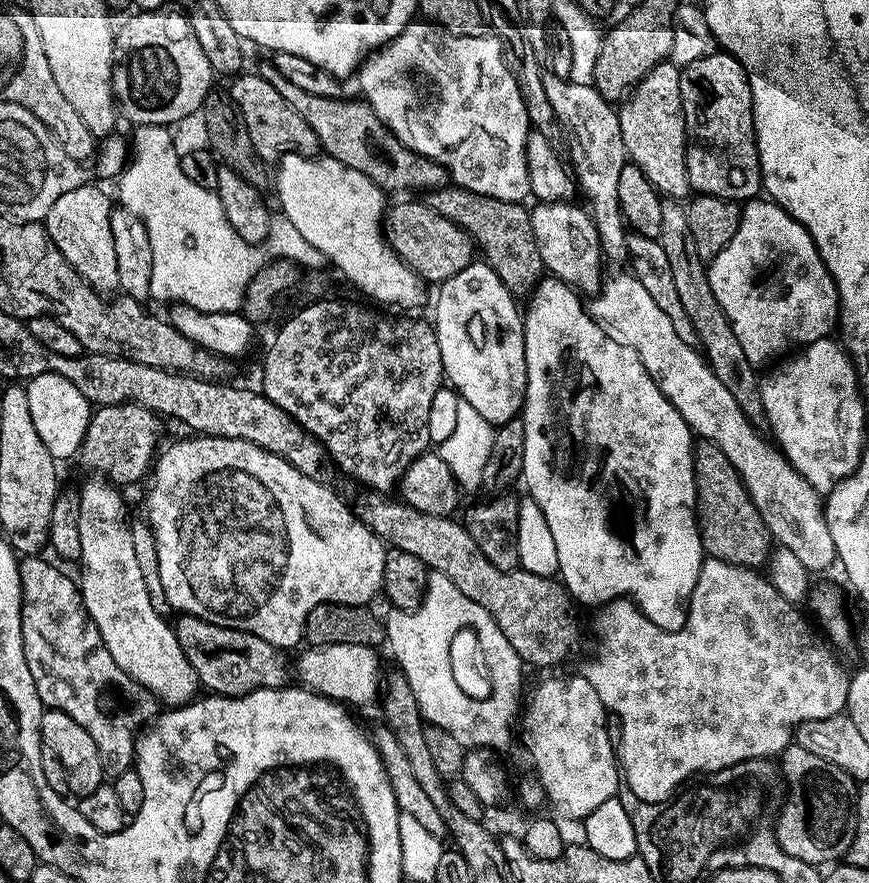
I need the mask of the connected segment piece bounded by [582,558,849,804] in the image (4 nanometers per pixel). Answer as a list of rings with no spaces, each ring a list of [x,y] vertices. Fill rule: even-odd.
[[[708,558],[700,568],[698,582],[694,586],[692,597],[688,599],[686,622],[676,632],[667,632],[654,626],[654,622],[650,622],[650,618],[646,618],[646,614],[642,614],[639,608],[627,598],[611,600],[597,611],[600,613],[596,616],[596,656],[590,657],[585,662],[582,674],[590,682],[590,686],[598,690],[598,698],[602,698],[605,709],[615,719],[616,716],[620,719],[620,732],[624,735],[625,742],[628,743],[628,748],[621,747],[618,752],[619,759],[622,761],[622,776],[626,781],[626,788],[637,796],[635,799],[639,803],[663,804],[665,800],[672,799],[681,785],[701,774],[717,772],[740,764],[744,760],[775,757],[788,747],[793,739],[796,725],[802,723],[803,720],[830,718],[841,715],[845,711],[848,702],[849,677],[846,672],[844,676],[835,654],[816,637],[815,630],[808,628],[800,610],[797,605],[782,598],[778,590],[774,590],[767,575],[750,568]]]

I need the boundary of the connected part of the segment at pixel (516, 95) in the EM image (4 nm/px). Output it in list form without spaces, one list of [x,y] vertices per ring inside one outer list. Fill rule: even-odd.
[[[413,22],[408,24],[398,38],[394,38],[383,48],[379,49],[367,62],[361,63],[354,73],[354,81],[360,87],[359,95],[374,110],[374,114],[384,123],[392,135],[397,136],[404,146],[418,156],[425,156],[428,160],[440,164],[448,171],[449,181],[457,188],[465,188],[474,194],[482,194],[490,198],[498,198],[502,202],[514,202],[519,204],[529,199],[532,187],[530,186],[530,174],[528,173],[528,136],[530,125],[526,114],[526,102],[522,102],[522,94],[518,90],[518,82],[514,74],[506,66],[504,51],[500,46],[500,40],[494,34],[483,36],[455,36],[437,24],[431,22]]]

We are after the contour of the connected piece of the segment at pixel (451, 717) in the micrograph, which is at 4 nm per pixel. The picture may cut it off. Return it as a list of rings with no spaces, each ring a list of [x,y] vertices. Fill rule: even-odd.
[[[433,571],[428,573],[426,594],[418,610],[403,612],[392,608],[389,613],[384,620],[386,644],[392,647],[393,658],[400,663],[397,664],[399,671],[410,682],[410,690],[414,690],[414,698],[418,698],[425,721],[442,730],[450,730],[450,734],[454,734],[454,738],[458,738],[458,742],[462,742],[468,750],[508,748],[514,736],[506,736],[506,720],[484,718],[484,722],[466,722],[466,716],[472,718],[478,710],[486,712],[488,704],[472,704],[469,694],[462,694],[461,688],[456,687],[452,678],[454,670],[450,668],[452,657],[466,630],[474,630],[478,638],[485,642],[497,635],[496,624],[490,614],[486,614],[478,602],[470,602],[470,598],[466,598],[466,594],[462,594],[462,590],[458,590],[450,578]],[[486,722],[490,722],[490,726],[486,726]]]

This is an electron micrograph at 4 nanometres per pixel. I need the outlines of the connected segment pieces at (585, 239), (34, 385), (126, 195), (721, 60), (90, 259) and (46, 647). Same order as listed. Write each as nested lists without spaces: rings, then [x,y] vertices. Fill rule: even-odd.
[[[576,202],[559,204],[537,203],[531,209],[532,229],[538,242],[538,254],[542,254],[545,269],[555,279],[563,280],[569,286],[582,288],[587,294],[599,292],[602,283],[600,276],[600,239],[591,215]],[[577,284],[577,285],[576,285]],[[580,287],[580,288],[579,288]]]
[[[38,374],[38,378],[27,381],[30,398],[30,418],[34,418],[34,426],[38,429],[38,438],[50,450],[52,459],[57,462],[68,460],[79,453],[88,423],[92,421],[93,405],[62,374]]]
[[[146,124],[135,129],[136,137],[130,140],[131,156],[130,163],[125,167],[124,171],[118,177],[120,183],[120,200],[121,205],[127,206],[141,222],[146,226],[146,234],[150,234],[150,254],[152,255],[153,268],[150,270],[150,290],[149,294],[153,301],[155,300],[176,300],[177,305],[185,308],[193,308],[195,312],[240,312],[244,303],[244,291],[246,286],[250,286],[250,278],[254,278],[254,274],[259,268],[264,267],[266,256],[260,253],[261,249],[254,244],[248,244],[242,238],[238,238],[238,234],[234,230],[234,226],[230,226],[230,222],[226,222],[226,210],[222,210],[222,202],[216,197],[215,191],[203,189],[199,184],[192,182],[182,172],[180,165],[180,156],[175,152],[174,146],[171,144],[171,134],[167,127],[159,124]]]
[[[723,50],[706,54],[706,58],[680,69],[680,89],[688,139],[684,161],[689,189],[737,202],[759,197],[762,185],[752,91],[742,62]]]
[[[88,182],[70,193],[62,194],[42,221],[62,258],[66,258],[73,270],[101,294],[112,294],[119,289],[118,258],[114,254],[114,234],[110,230],[113,207],[113,201],[110,202],[98,187]]]
[[[43,555],[26,556],[19,561],[22,597],[20,629],[24,639],[24,657],[26,666],[30,666],[40,703],[70,714],[70,718],[74,718],[74,722],[78,722],[78,726],[82,726],[82,730],[86,730],[86,734],[94,738],[94,743],[98,745],[98,754],[102,754],[105,773],[129,771],[134,764],[138,733],[145,726],[151,725],[158,715],[156,695],[147,692],[138,681],[132,680],[130,674],[126,674],[122,666],[118,666],[118,662],[110,658],[110,650],[106,650],[102,634],[98,634],[98,626],[94,626],[86,610],[79,583],[44,559]]]

